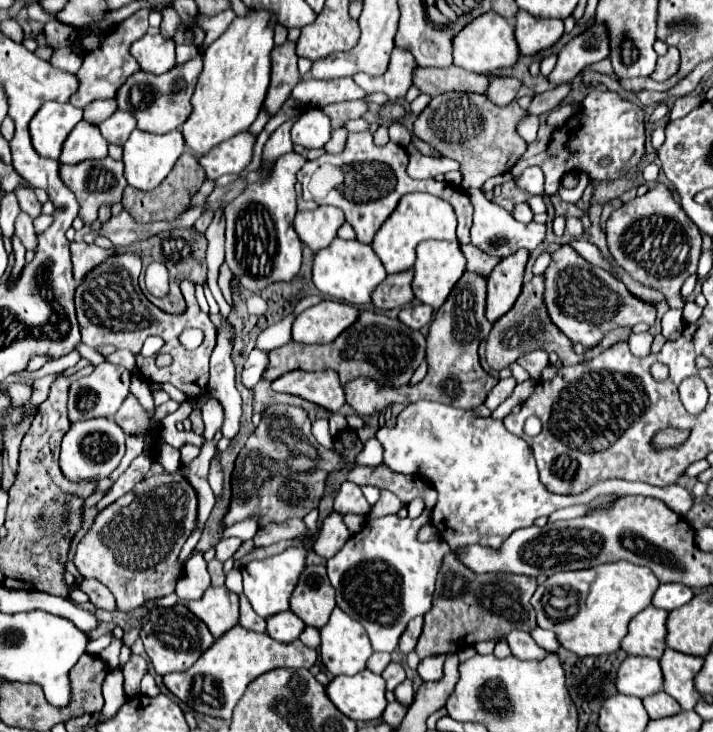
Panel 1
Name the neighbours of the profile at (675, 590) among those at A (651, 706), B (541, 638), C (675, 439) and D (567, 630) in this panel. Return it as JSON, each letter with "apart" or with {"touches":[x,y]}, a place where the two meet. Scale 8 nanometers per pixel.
{"A":"apart","B":"apart","C":"apart","D":{"touches":[653,593]}}

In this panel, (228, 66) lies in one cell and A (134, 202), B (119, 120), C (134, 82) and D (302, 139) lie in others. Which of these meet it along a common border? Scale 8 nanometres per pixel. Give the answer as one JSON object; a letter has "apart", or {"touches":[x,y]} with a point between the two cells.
{"A":{"touches":[192,153]},"B":"apart","C":{"touches":[193,91]},"D":"apart"}

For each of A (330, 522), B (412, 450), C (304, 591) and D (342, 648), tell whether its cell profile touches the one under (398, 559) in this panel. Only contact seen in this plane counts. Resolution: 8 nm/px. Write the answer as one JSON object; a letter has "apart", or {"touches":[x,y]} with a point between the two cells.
{"A":{"touches":[339,549]},"B":{"touches":[447,543]},"C":{"touches":[331,584]},"D":{"touches":[360,623]}}

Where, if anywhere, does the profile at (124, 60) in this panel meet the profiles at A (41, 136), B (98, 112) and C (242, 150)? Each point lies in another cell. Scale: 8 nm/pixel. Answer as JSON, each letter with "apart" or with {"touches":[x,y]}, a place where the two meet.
{"A":{"touches":[75,106]},"B":{"touches":[98,99]},"C":"apart"}

